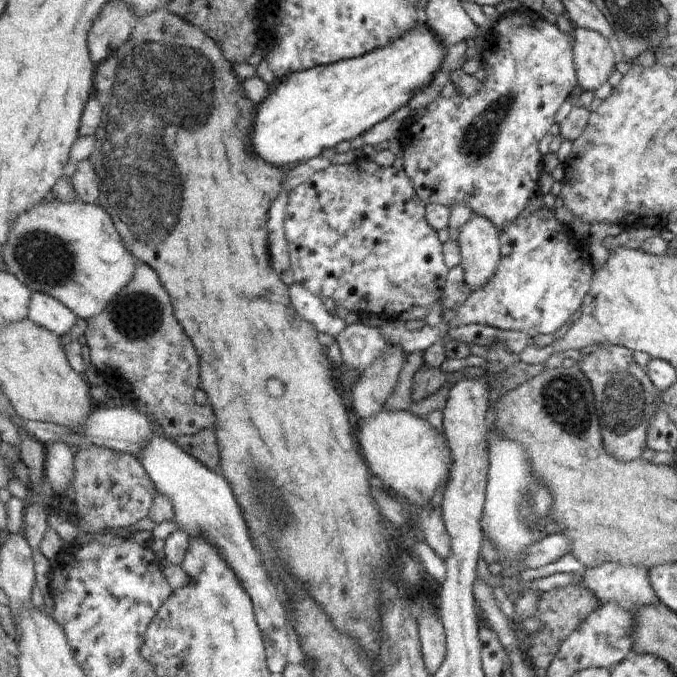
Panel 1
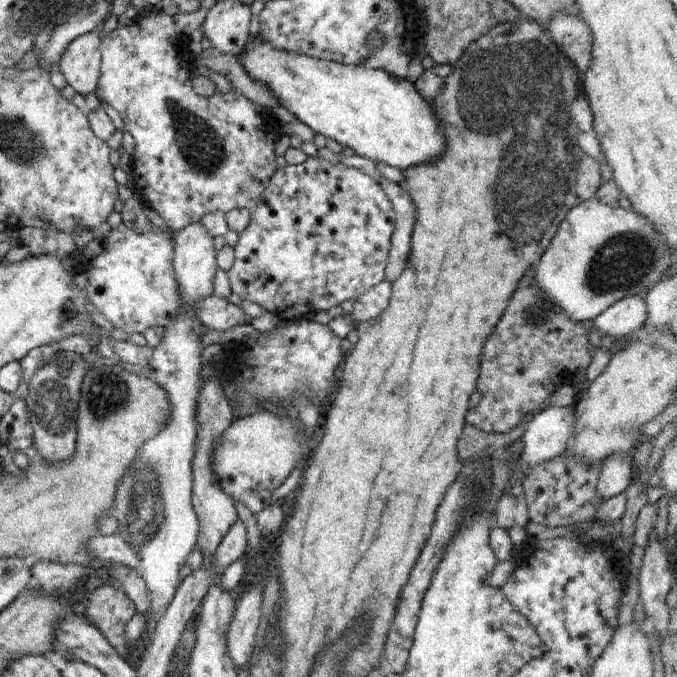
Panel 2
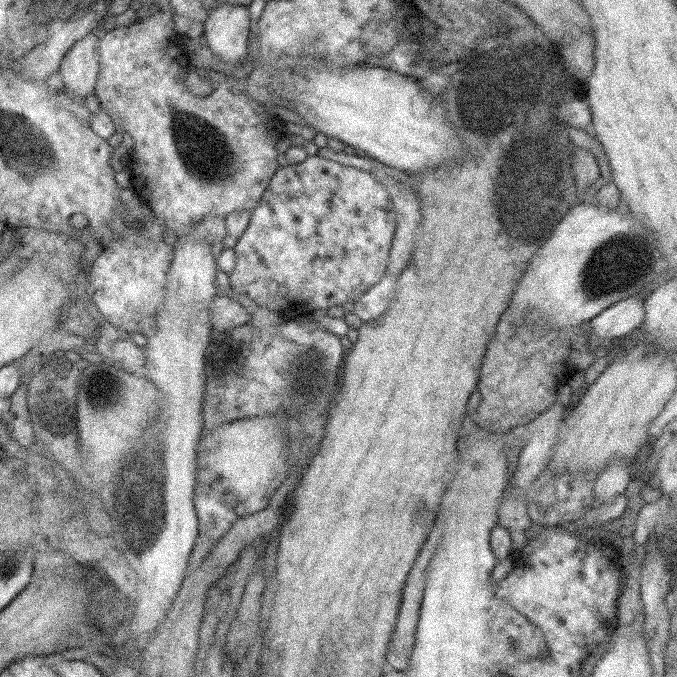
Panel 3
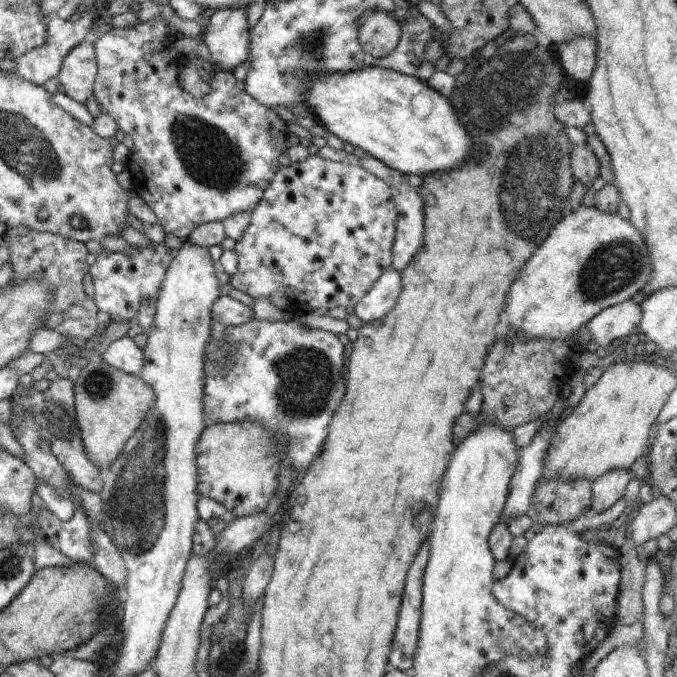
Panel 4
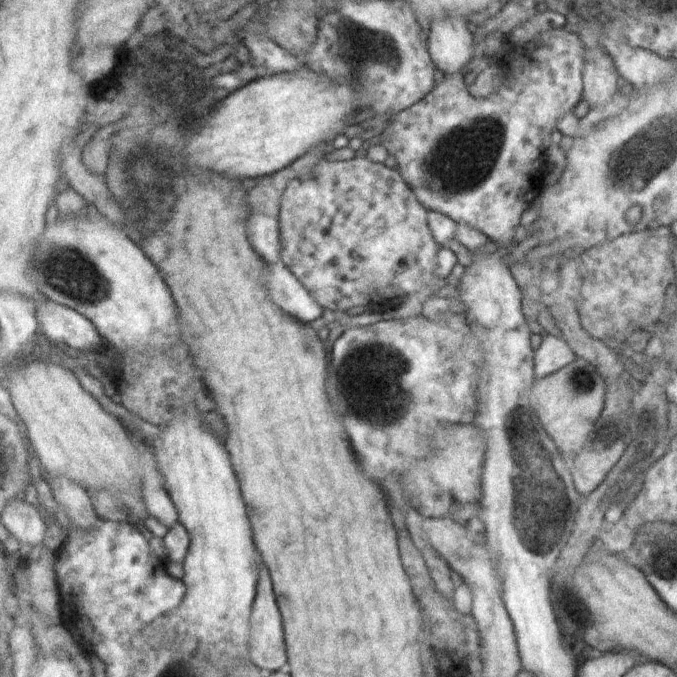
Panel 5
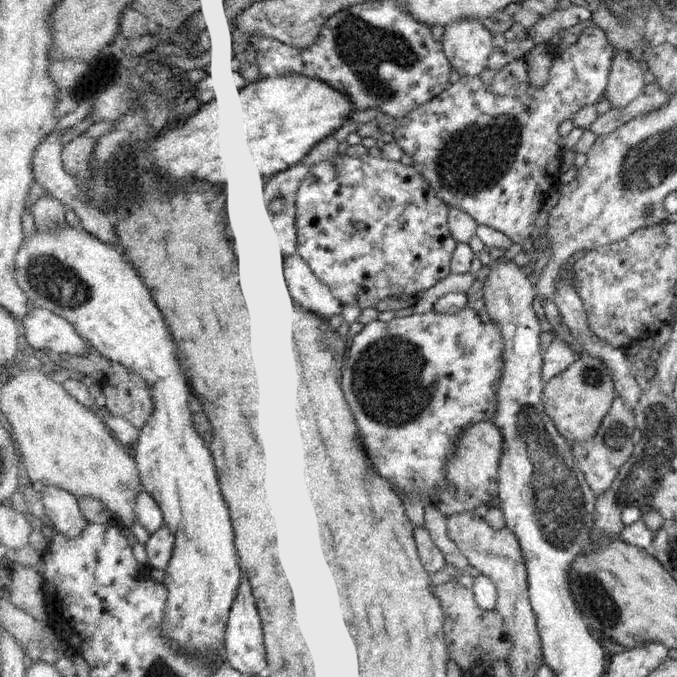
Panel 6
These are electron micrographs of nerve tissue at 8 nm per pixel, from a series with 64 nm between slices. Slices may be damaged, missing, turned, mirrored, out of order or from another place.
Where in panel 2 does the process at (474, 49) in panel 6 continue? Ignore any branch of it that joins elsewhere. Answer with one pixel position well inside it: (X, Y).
(228, 27)

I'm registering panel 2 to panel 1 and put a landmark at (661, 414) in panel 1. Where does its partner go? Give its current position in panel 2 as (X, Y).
(15, 414)

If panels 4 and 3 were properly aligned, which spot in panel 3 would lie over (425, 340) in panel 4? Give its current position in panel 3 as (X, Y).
(425, 340)

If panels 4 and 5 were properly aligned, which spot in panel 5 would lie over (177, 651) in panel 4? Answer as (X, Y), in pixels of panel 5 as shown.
(499, 651)

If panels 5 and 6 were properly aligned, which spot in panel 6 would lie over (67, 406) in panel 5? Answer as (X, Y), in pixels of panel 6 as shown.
(52, 409)

